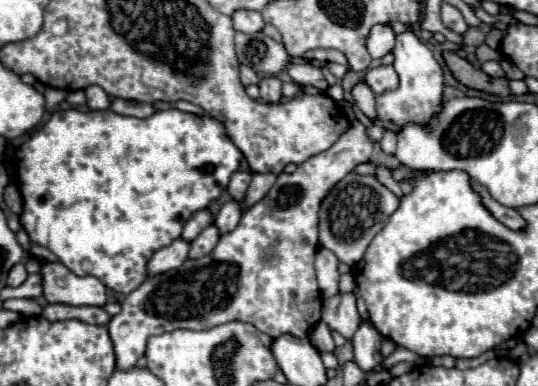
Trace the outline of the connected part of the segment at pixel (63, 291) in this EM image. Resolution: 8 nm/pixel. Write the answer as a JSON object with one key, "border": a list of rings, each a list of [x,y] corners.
{"border":[[[45,263],[41,267],[41,275],[45,271],[45,299],[49,303],[65,303],[65,305],[97,305],[103,307],[107,303],[107,289],[99,279],[77,277],[63,263]]]}

